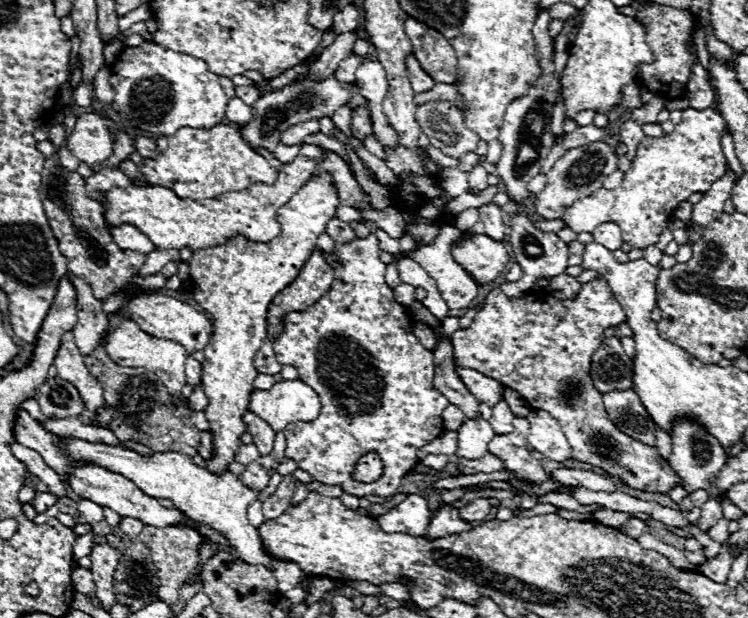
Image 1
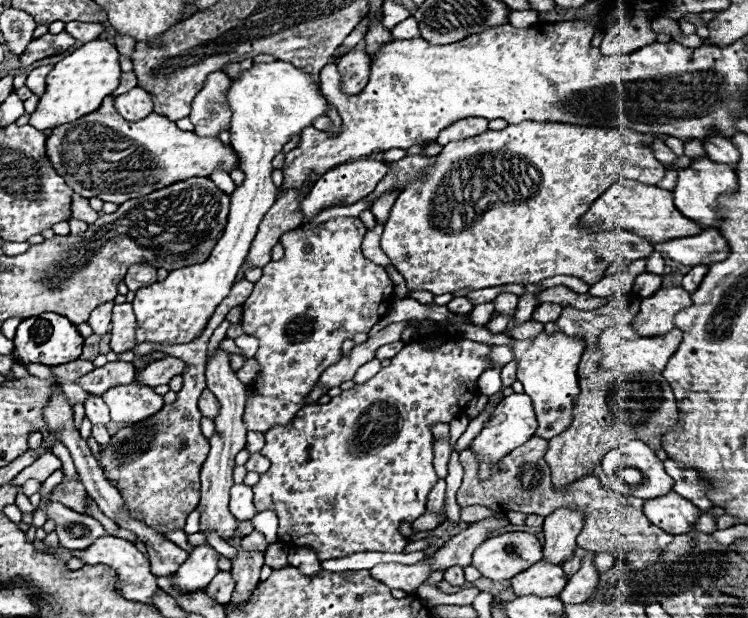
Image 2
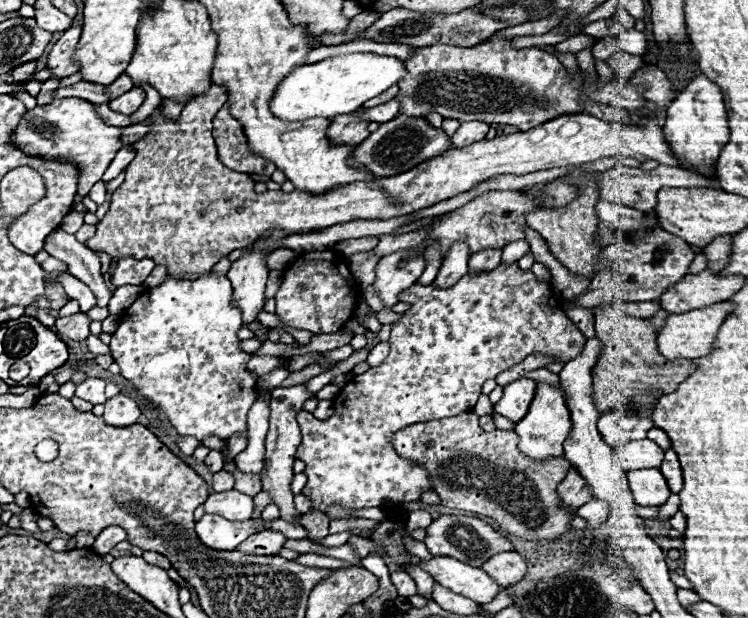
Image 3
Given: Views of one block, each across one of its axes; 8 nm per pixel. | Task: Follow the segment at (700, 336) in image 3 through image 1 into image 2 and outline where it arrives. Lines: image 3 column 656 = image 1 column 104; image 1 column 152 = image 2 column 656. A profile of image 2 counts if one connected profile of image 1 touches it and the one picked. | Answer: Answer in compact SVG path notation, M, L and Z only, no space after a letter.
M612 326L604 330L596 342L596 350L600 350L600 360L598 366L602 370L622 370L626 374L630 372L662 372L670 360L670 356L676 352L678 344L682 340L682 332L678 328L670 330L664 336L636 336L636 330L632 326Z

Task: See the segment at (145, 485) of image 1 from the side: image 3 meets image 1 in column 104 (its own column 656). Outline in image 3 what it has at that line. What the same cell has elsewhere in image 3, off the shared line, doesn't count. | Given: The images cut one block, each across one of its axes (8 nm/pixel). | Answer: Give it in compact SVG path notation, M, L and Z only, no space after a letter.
M648 438L616 448L614 454L616 454L616 464L624 472L638 470L638 468L660 468L664 460L664 450Z

